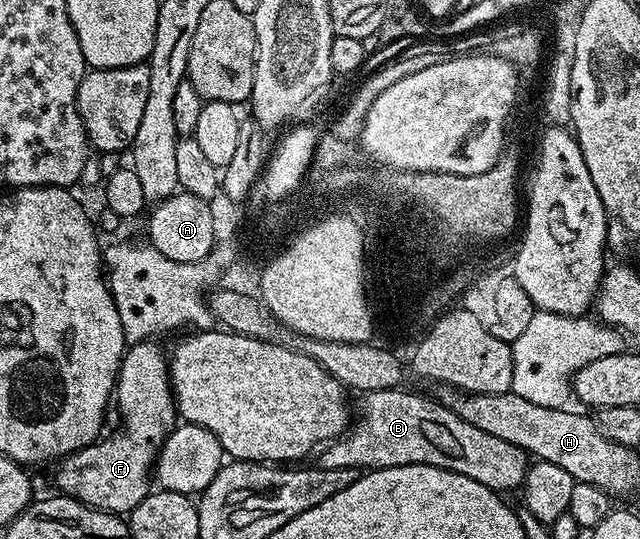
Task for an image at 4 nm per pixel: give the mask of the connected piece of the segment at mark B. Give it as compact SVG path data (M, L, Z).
M403 387L383 388L377 392L363 393L360 404L360 417L351 421L350 427L343 436L337 436L319 453L319 467L338 470L338 466L371 470L373 468L393 468L394 466L410 466L425 464L442 470L450 470L454 474L462 474L466 478L474 478L474 482L482 482L484 488L497 494L505 494L511 488L519 489L528 472L530 457L514 442L505 442L502 438L494 438L494 434L486 434L478 430L478 426L470 426L470 422L462 422L458 414L437 404L435 399L415 396L412 392L404 392Z

